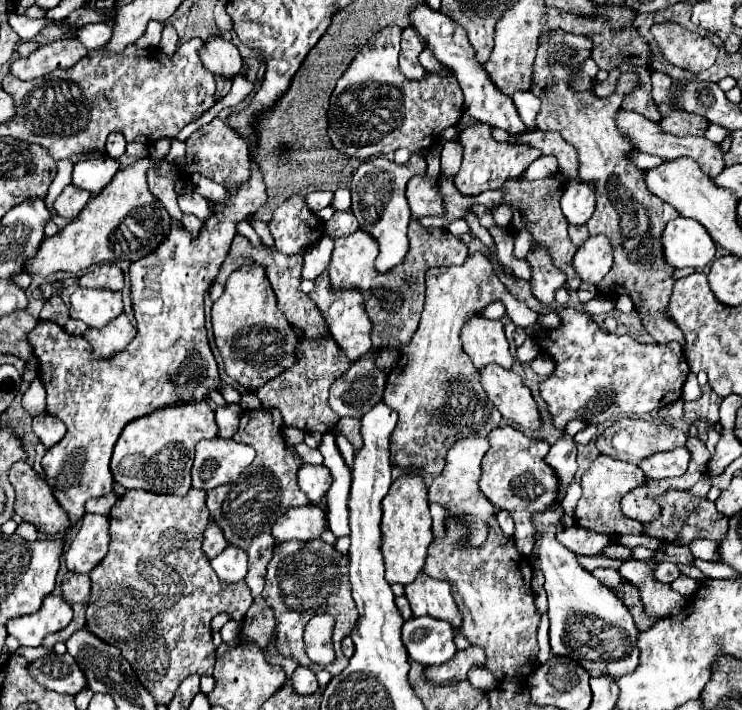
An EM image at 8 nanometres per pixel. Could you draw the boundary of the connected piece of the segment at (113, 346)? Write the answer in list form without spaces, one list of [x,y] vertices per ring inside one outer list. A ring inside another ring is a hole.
[[[121,313],[101,329],[89,327],[83,337],[91,343],[95,357],[109,357],[121,351],[131,341],[131,337],[135,337],[135,327],[129,323],[127,315]]]

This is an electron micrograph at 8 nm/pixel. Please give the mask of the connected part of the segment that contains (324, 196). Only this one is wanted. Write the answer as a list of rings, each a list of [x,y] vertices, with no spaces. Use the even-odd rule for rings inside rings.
[[[315,191],[315,193],[307,195],[307,205],[313,213],[317,213],[323,207],[331,205],[331,201],[333,201],[333,191]]]

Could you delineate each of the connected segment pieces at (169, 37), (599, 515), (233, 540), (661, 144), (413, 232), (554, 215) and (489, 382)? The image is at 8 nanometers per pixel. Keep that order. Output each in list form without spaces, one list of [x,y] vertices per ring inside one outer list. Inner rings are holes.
[[[167,23],[167,25],[163,27],[163,37],[161,37],[161,43],[159,43],[161,51],[167,53],[167,55],[173,55],[175,49],[177,49],[177,41],[179,41],[179,37],[177,37],[175,27],[173,27],[171,23]]]
[[[599,455],[591,461],[591,467],[583,473],[581,483],[583,483],[583,495],[575,509],[575,521],[579,527],[593,529],[601,535],[623,535],[623,533],[639,535],[643,531],[641,523],[625,517],[619,507],[621,497],[625,493],[629,493],[629,489],[645,483],[645,475],[637,465],[631,465],[631,463],[625,463],[619,459],[611,459],[607,455]]]
[[[249,411],[249,417],[241,417],[239,431],[233,435],[237,443],[247,443],[257,451],[255,461],[243,471],[243,475],[235,483],[227,483],[221,487],[215,487],[207,493],[207,507],[211,511],[211,517],[219,523],[219,527],[225,533],[225,539],[231,545],[243,547],[249,555],[249,571],[247,571],[247,585],[251,587],[251,593],[255,597],[253,605],[249,607],[241,627],[247,637],[253,641],[259,639],[259,643],[267,643],[273,639],[277,631],[277,621],[269,605],[263,601],[261,591],[265,583],[265,571],[273,555],[273,547],[277,545],[275,539],[271,539],[271,527],[287,507],[301,507],[309,503],[307,495],[297,485],[297,471],[303,465],[299,457],[295,457],[283,439],[283,431],[273,425],[273,419],[269,413],[263,411]]]
[[[621,109],[619,115],[617,115],[617,123],[619,123],[619,129],[631,137],[633,145],[643,151],[643,153],[651,153],[651,155],[659,155],[663,159],[677,159],[677,157],[691,157],[695,159],[701,169],[709,175],[709,177],[717,177],[723,169],[725,169],[725,161],[723,161],[723,151],[717,143],[713,141],[707,141],[705,137],[675,137],[671,133],[665,133],[659,123],[651,123],[649,119],[643,119],[639,113],[633,113],[633,111],[625,111]]]
[[[413,219],[409,223],[409,251],[407,257],[397,267],[393,267],[387,273],[379,273],[375,269],[377,253],[379,253],[379,245],[375,237],[371,237],[363,229],[357,229],[351,235],[335,239],[335,251],[327,273],[335,289],[351,287],[361,291],[365,299],[365,311],[373,323],[373,331],[371,331],[373,347],[403,349],[419,327],[419,319],[425,303],[425,273],[431,267],[463,263],[463,259],[467,259],[469,255],[467,245],[445,229],[427,229],[417,219]]]
[[[517,177],[509,179],[505,183],[505,189],[505,201],[511,201],[513,205],[513,219],[509,223],[509,231],[521,231],[521,223],[525,223],[525,229],[533,235],[533,241],[543,245],[551,253],[555,267],[559,267],[567,275],[567,289],[579,289],[581,279],[571,265],[577,247],[567,237],[569,223],[559,207],[559,199],[563,195],[561,183],[555,183],[555,177],[545,177],[539,181],[521,181],[521,177]]]
[[[491,363],[479,369],[479,375],[481,387],[503,417],[519,423],[523,429],[539,429],[541,419],[537,403],[517,373]]]

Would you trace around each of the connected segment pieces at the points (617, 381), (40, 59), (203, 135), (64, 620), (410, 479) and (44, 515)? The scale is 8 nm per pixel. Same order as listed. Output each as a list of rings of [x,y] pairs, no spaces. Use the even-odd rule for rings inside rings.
[[[563,307],[557,311],[557,315],[561,319],[561,325],[555,329],[541,329],[535,339],[541,353],[543,355],[547,353],[555,361],[555,371],[539,385],[541,397],[547,403],[547,411],[551,413],[555,429],[561,431],[573,419],[579,421],[583,419],[585,423],[603,423],[623,413],[631,415],[651,413],[681,399],[681,389],[689,375],[689,365],[679,343],[669,345],[637,343],[627,335],[615,335],[611,331],[605,331],[591,319],[589,313],[577,311],[573,307]]]
[[[77,37],[61,39],[35,49],[29,57],[13,61],[11,73],[21,81],[29,81],[29,79],[43,77],[55,69],[69,69],[85,55],[87,49]]]
[[[213,119],[209,125],[197,129],[189,139],[187,139],[187,165],[195,165],[199,173],[205,177],[233,187],[233,185],[243,185],[249,179],[249,149],[245,139],[241,139],[235,131],[231,131],[221,119]]]
[[[49,595],[37,613],[11,619],[11,623],[7,623],[7,631],[23,647],[39,647],[49,633],[65,629],[71,623],[71,617],[71,605],[63,597]]]
[[[401,475],[391,485],[391,491],[383,499],[381,519],[381,553],[385,559],[385,579],[389,583],[409,585],[423,569],[427,559],[427,547],[433,541],[433,521],[429,515],[427,487],[419,475]]]
[[[15,463],[9,481],[17,493],[15,513],[23,521],[33,523],[39,533],[59,535],[71,527],[71,521],[67,513],[59,507],[51,487],[45,479],[41,479],[35,473],[35,469],[29,463]]]

